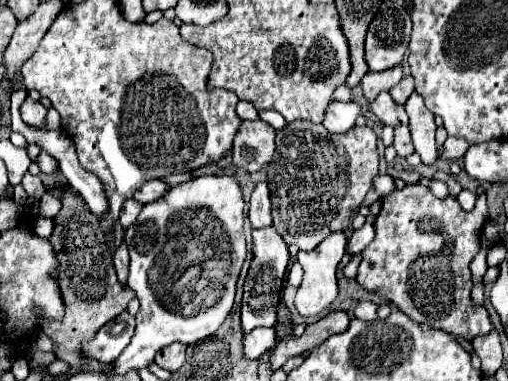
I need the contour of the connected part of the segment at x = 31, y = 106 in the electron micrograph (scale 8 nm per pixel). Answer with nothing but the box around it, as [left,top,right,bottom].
[21,98,47,128]

